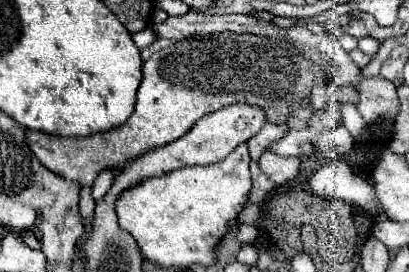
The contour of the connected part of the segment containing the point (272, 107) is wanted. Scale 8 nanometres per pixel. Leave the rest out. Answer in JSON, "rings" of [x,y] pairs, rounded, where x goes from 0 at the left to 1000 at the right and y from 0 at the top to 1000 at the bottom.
{"rings":[[[523,118],[421,154],[377,191],[347,257],[352,287],[337,324],[333,404],[303,463],[210,507],[152,507],[68,478],[68,537],[88,581],[152,654],[200,676],[200,824],[230,794],[225,676],[244,632],[284,632],[318,581],[435,515],[494,426],[562,382],[626,382],[645,404],[650,449],[699,456],[714,390],[758,368],[758,338],[778,301],[812,301],[802,265],[743,213],[709,154],[577,118]]]}

